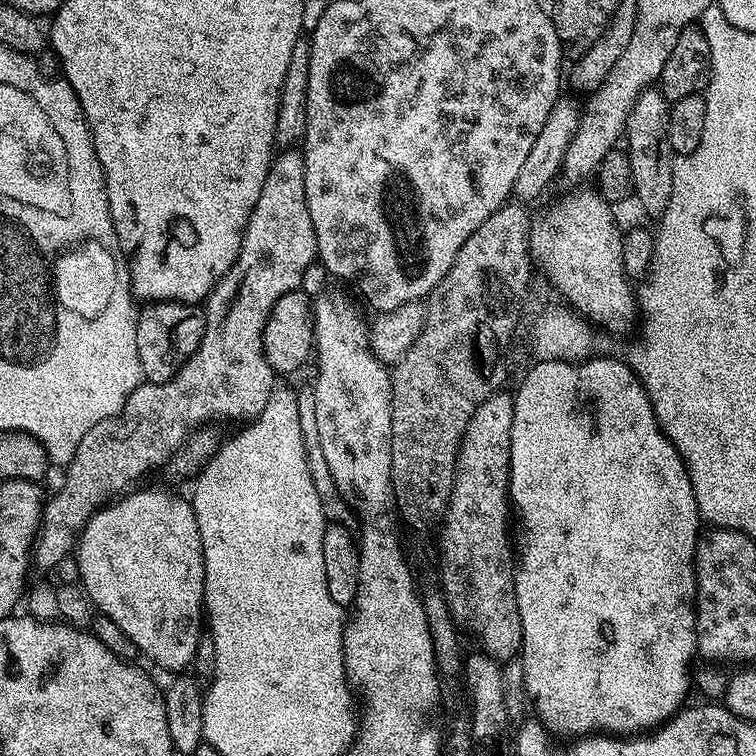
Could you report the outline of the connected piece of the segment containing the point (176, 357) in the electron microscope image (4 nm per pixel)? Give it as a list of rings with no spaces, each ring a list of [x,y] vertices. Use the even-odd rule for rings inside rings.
[[[177,300],[145,303],[136,317],[138,358],[142,362],[144,380],[149,384],[161,384],[172,379],[173,374],[198,350],[203,333],[204,313],[197,305]]]

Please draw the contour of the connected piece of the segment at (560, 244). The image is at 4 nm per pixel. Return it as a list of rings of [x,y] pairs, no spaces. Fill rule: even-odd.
[[[580,186],[575,190],[572,190],[572,193],[570,193],[569,196],[564,196],[560,201],[557,202],[556,208],[549,210],[548,229],[546,229],[544,232],[544,245],[542,245],[540,248],[540,260],[538,256],[538,264],[539,267],[540,264],[542,267],[544,267],[544,272],[546,275],[548,275],[549,282],[552,283],[553,286],[556,287],[557,290],[560,291],[561,294],[573,304],[571,307],[575,309],[575,311],[579,313],[583,319],[596,326],[601,324],[601,326],[604,327],[606,331],[613,332],[614,335],[620,336],[623,334],[623,332],[628,332],[631,330],[632,323],[634,323],[634,328],[634,325],[638,320],[638,296],[634,291],[634,288],[631,288],[631,286],[628,285],[628,283],[630,283],[630,277],[628,273],[624,271],[624,237],[622,235],[622,228],[619,228],[619,226],[616,225],[616,216],[614,213],[612,213],[615,212],[613,205],[609,204],[607,200],[603,200],[603,198],[600,197],[599,191],[597,191],[595,187],[584,187],[588,186]]]

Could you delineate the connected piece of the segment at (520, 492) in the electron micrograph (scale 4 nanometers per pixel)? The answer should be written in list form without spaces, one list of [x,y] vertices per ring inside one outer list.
[[[597,355],[595,358],[585,358],[579,362],[571,360],[540,360],[524,376],[524,381],[520,384],[520,389],[514,392],[512,401],[512,445],[510,446],[510,462],[512,463],[512,477],[508,483],[510,493],[510,504],[520,515],[520,529],[514,532],[514,548],[518,553],[519,564],[515,569],[516,577],[516,597],[518,598],[518,614],[522,618],[522,630],[524,631],[524,647],[522,649],[522,659],[525,666],[525,686],[527,695],[534,701],[536,699],[536,712],[541,724],[548,729],[549,733],[557,737],[568,736],[567,738],[579,738],[589,734],[644,734],[649,730],[655,730],[675,716],[685,703],[684,695],[690,692],[690,668],[688,672],[688,663],[692,660],[692,655],[697,655],[696,646],[696,610],[694,601],[696,599],[696,541],[702,535],[702,517],[700,507],[696,501],[694,486],[688,477],[688,468],[684,465],[683,458],[680,457],[680,451],[671,444],[668,436],[660,429],[659,422],[656,421],[656,415],[652,409],[650,398],[646,394],[643,384],[633,372],[631,366],[623,359],[607,360],[606,357]]]

